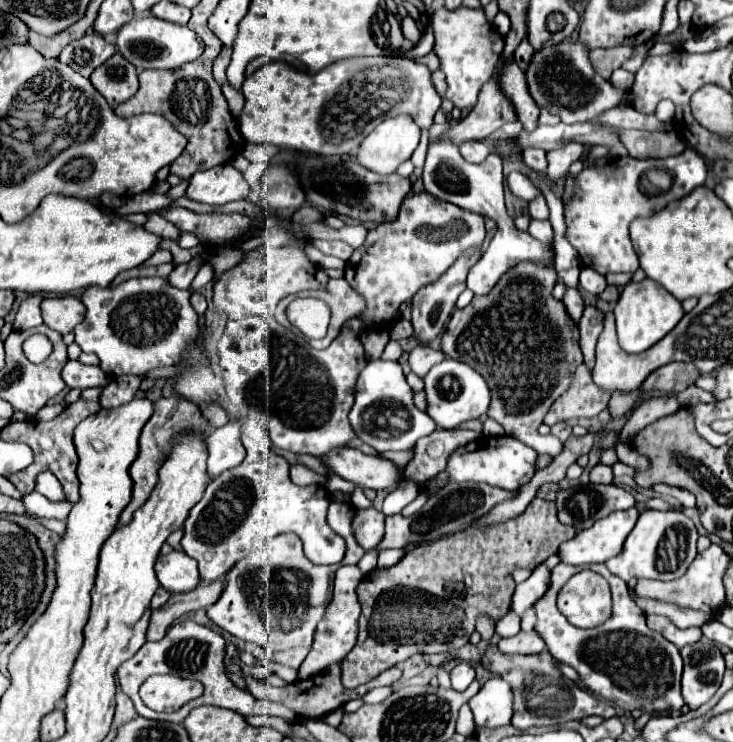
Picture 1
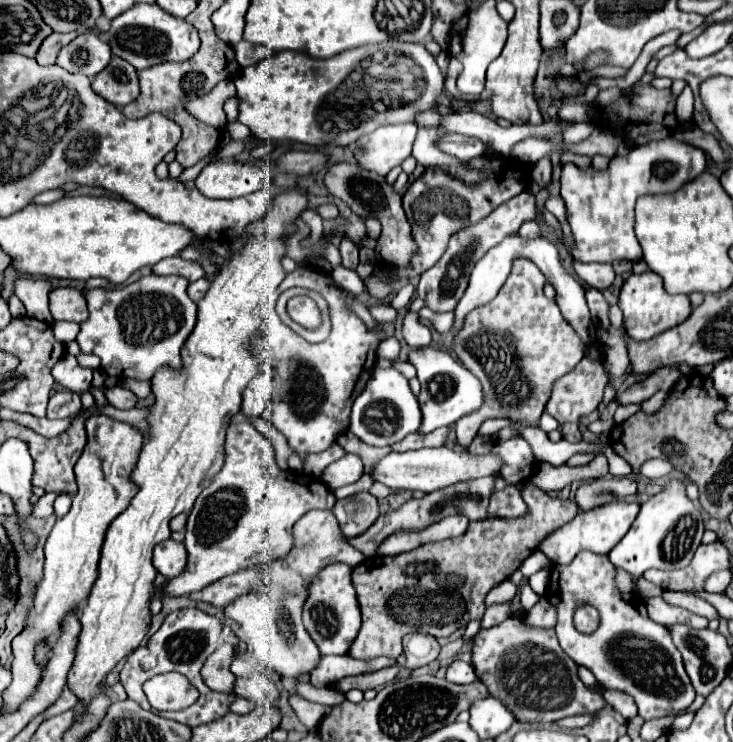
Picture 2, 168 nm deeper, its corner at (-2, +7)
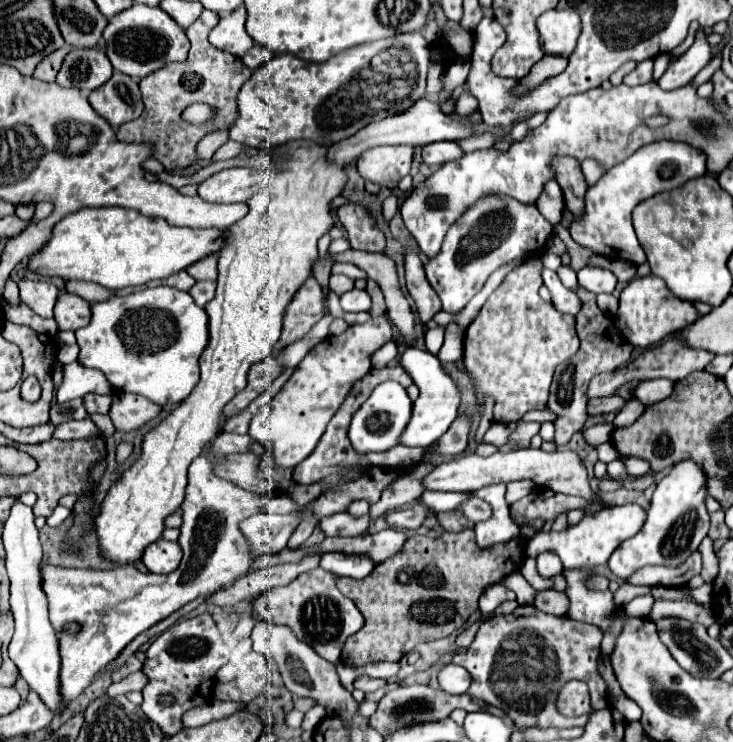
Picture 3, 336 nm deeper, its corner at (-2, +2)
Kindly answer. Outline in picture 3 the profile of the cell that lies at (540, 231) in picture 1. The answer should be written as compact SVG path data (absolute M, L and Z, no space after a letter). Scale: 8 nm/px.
M654 141L640 147L636 153L626 157L622 163L614 165L600 177L600 181L586 191L586 213L580 221L574 221L570 235L576 243L612 259L624 259L634 265L646 261L644 249L640 247L630 213L632 209L662 191L682 187L686 181L702 177L706 173L706 157L700 149L694 149L676 141Z

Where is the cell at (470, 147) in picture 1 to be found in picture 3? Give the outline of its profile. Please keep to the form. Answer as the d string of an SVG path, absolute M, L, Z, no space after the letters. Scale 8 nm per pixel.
M438 141L422 147L422 161L428 165L444 165L448 161L460 159L464 153L454 141Z

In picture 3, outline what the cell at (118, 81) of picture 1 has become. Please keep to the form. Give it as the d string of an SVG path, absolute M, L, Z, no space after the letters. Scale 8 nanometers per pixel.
M114 73L112 81L94 89L88 101L92 109L112 125L112 129L134 121L134 117L140 117L144 111L138 85L124 73Z

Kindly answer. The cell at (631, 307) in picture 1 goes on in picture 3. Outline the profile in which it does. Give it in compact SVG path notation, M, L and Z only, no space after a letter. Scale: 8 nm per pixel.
M636 277L620 293L620 307L616 313L616 327L624 339L636 347L650 347L660 343L664 337L686 329L698 319L698 311L690 301L676 297L660 277Z

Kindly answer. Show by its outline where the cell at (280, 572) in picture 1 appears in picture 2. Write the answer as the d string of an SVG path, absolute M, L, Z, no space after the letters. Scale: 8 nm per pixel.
M312 509L312 512L306 512L294 524L292 534L292 550L280 560L264 566L264 576L268 576L268 580L264 580L264 586L256 588L256 592L244 594L242 598L236 598L230 606L224 606L222 610L226 618L240 624L242 632L248 638L254 638L256 642L262 642L266 650L272 650L270 664L288 678L310 672L320 658L314 640L308 636L302 624L302 606L308 598L308 588L312 580L328 564L344 562L354 568L364 560L364 556L356 548L352 548L352 544L348 544L348 540L340 532L340 524L336 524L336 516L332 510Z

